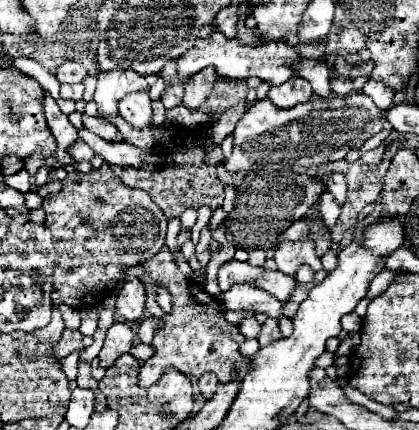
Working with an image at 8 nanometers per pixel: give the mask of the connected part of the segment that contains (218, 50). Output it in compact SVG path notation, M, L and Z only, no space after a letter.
M212 32L210 36L196 40L194 48L190 48L188 52L184 52L182 56L176 58L176 70L178 70L180 86L186 86L190 82L190 78L206 66L214 66L216 72L226 78L258 76L258 78L270 82L272 86L278 86L278 84L284 84L288 78L296 76L296 72L292 70L292 62L296 62L296 60L298 60L298 54L294 52L294 48L288 48L286 44L266 42L266 44L248 48L248 46L242 46L236 38L230 40L222 32Z

